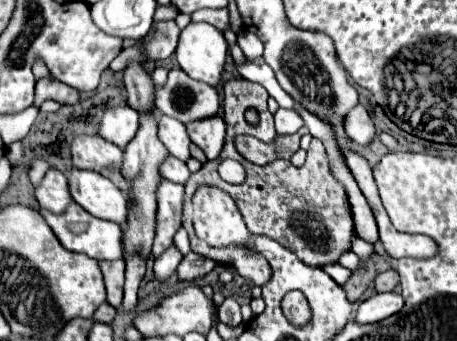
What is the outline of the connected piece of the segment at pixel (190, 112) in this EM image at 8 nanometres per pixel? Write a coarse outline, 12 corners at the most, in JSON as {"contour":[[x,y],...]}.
{"contour":[[169,70],[157,108],[183,124],[217,116],[215,88]]}

